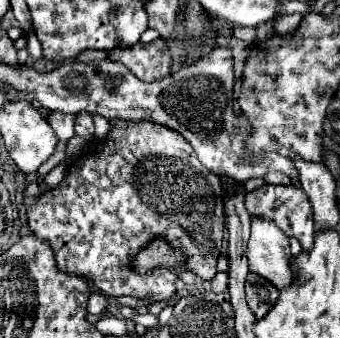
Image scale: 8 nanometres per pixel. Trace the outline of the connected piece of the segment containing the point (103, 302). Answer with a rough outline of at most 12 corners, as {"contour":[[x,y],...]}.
{"contour":[[93,293],[87,311],[93,315],[107,309],[107,297]]}

